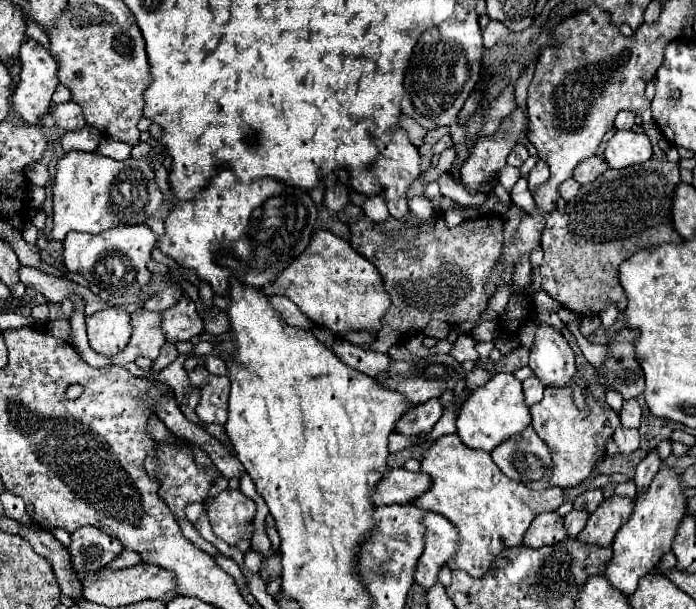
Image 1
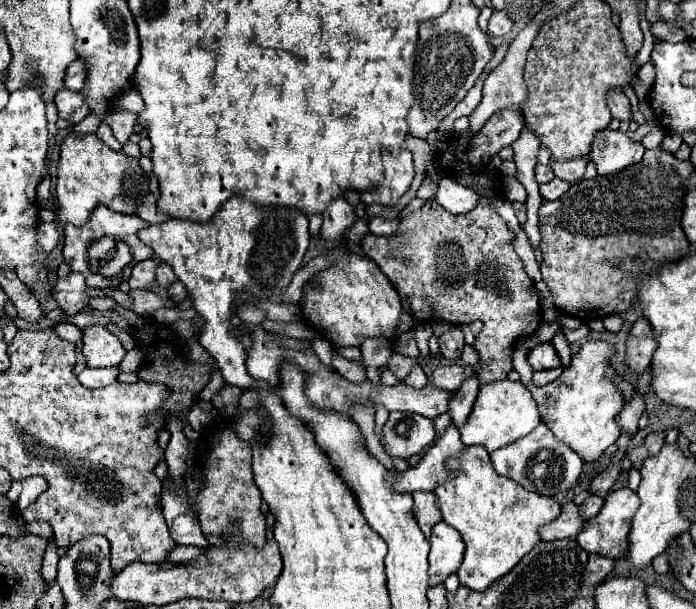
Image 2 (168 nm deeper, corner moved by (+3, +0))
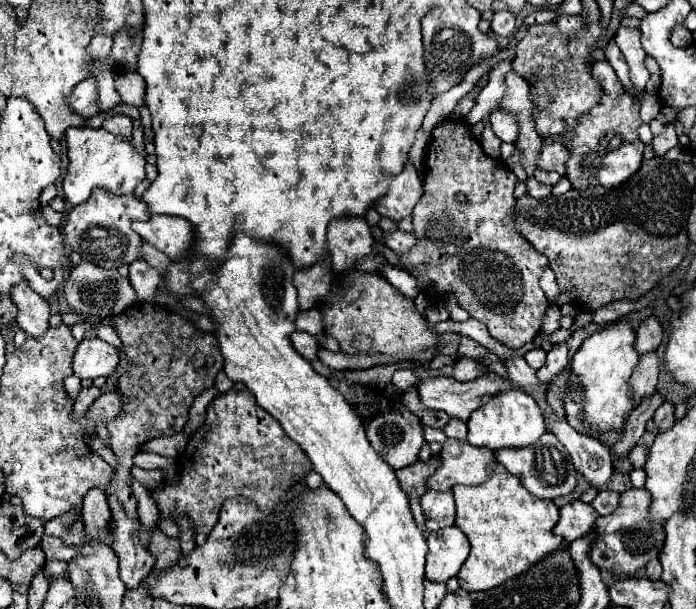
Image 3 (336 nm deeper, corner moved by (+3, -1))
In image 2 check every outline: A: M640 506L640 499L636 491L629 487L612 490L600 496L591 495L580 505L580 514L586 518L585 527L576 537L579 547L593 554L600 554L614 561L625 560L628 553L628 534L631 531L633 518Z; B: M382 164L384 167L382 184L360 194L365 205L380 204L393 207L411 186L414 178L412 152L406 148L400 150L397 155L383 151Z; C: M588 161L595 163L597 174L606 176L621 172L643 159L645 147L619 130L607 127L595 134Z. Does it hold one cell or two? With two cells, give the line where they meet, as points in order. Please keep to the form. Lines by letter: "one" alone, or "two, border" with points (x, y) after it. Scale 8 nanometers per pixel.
A: two, border (604, 496), (600, 509), (586, 521)
B: one
C: one

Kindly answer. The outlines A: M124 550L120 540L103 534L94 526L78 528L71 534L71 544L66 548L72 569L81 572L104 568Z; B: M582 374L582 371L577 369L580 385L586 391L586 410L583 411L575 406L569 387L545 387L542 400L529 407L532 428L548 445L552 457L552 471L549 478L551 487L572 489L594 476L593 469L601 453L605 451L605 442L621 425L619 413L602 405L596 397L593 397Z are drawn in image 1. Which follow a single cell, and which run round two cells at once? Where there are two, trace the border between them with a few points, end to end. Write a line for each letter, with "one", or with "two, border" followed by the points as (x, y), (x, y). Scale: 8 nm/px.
A: one
B: one

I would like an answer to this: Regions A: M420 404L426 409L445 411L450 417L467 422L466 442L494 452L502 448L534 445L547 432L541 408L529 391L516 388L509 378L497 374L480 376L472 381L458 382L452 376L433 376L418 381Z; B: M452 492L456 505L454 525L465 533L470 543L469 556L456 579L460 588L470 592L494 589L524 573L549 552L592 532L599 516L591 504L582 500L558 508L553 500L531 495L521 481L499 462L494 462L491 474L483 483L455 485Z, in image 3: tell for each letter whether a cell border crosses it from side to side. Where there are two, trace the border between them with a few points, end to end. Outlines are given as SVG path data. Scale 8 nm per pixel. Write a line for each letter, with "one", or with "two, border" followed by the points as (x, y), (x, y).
A: two, border (515, 387), (504, 388), (490, 395), (470, 413), (467, 421)
B: two, border (559, 508), (558, 521), (553, 526), (552, 531), (565, 544)

